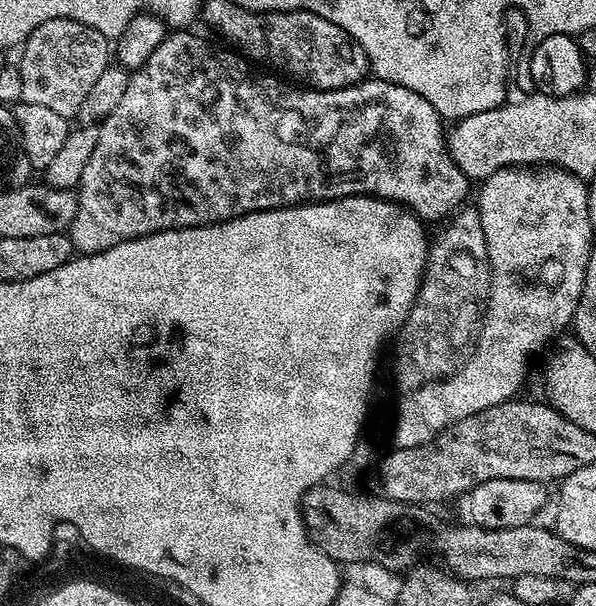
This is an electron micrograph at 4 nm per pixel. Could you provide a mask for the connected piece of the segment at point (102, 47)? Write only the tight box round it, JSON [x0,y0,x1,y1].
[17,18,109,118]

